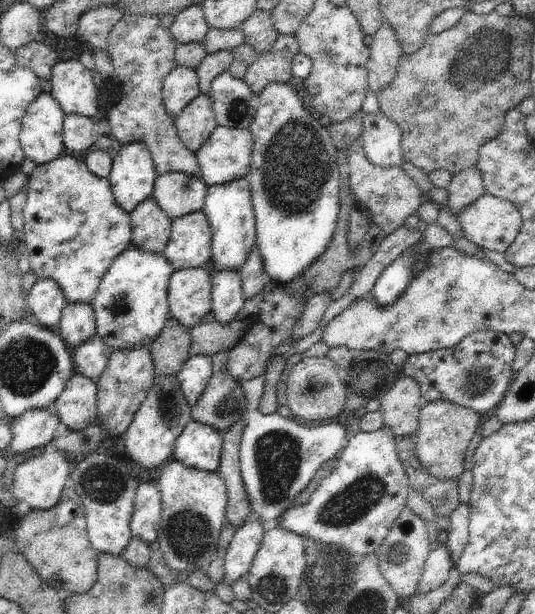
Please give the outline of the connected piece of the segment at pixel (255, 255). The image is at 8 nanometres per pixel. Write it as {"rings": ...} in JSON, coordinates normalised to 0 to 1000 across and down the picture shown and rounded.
{"rings":[[[480,399],[473,401],[465,420],[450,436],[450,466],[452,479],[458,489],[471,487],[503,469],[503,453],[495,450],[495,436],[492,436],[492,420]]]}

